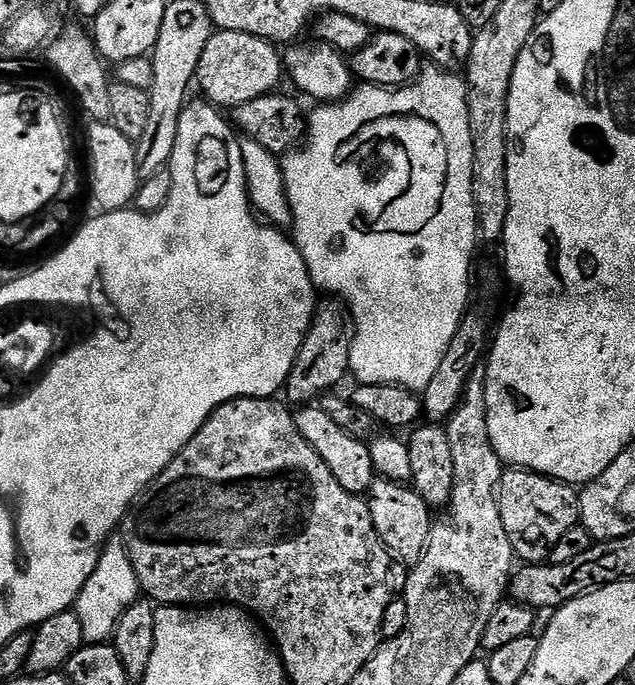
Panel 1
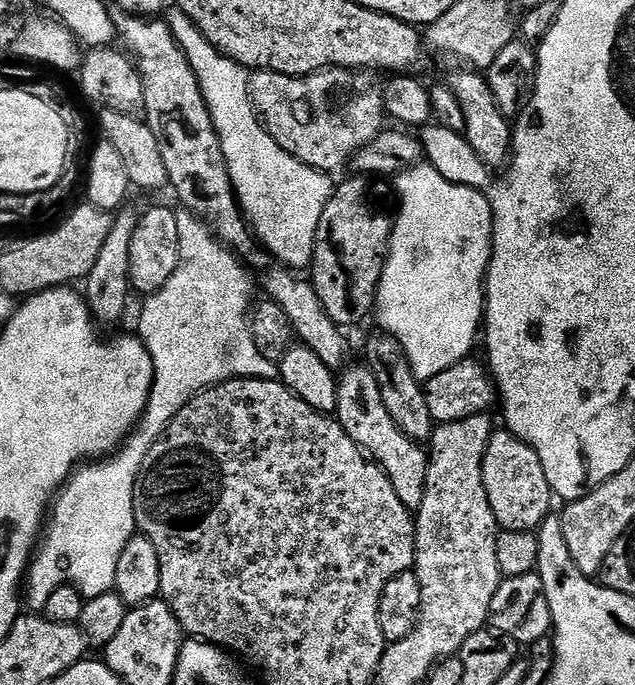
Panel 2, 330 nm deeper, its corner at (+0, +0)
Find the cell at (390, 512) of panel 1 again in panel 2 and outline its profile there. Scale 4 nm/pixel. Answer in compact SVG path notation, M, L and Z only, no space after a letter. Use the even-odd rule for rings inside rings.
M348 366L338 376L338 406L335 417L341 426L354 438L354 442L371 459L375 460L384 473L390 478L390 486L398 493L402 506L406 506L414 514L419 512L422 502L426 498L426 474L428 473L429 453L424 452L419 443L402 434L390 418L386 405L382 403L382 390L378 390L378 378L366 366L353 368Z

